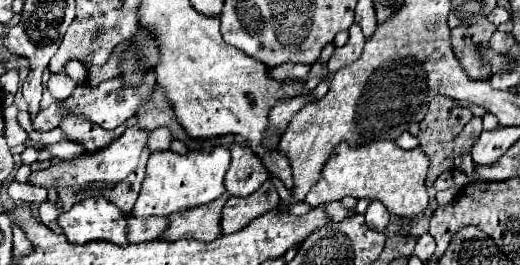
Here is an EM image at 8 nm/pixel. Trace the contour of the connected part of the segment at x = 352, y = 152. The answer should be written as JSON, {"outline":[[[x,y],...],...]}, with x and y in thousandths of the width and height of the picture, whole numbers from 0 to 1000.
{"outline":[[[717,532],[713,547],[687,562],[671,547],[652,547],[652,562],[629,608],[613,691],[587,743],[587,766],[594,766],[598,781],[613,781],[621,766],[652,758],[675,736],[683,751],[729,751],[752,811],[798,819],[817,796],[825,766],[817,713],[821,623],[825,608],[810,555],[779,570],[756,532]]]}

